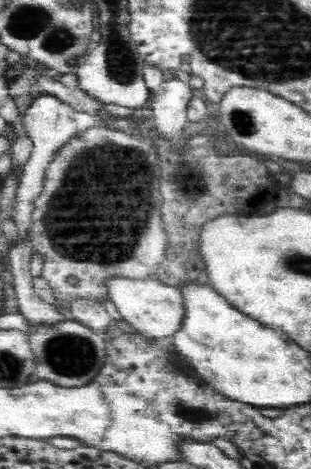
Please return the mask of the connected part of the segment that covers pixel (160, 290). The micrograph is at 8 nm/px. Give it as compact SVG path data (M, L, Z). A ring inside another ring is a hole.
M154 276L141 280L117 277L105 286L109 289L109 299L116 305L123 319L150 339L171 341L174 333L181 328L182 320L185 320L185 297L182 297L179 286L171 286Z

